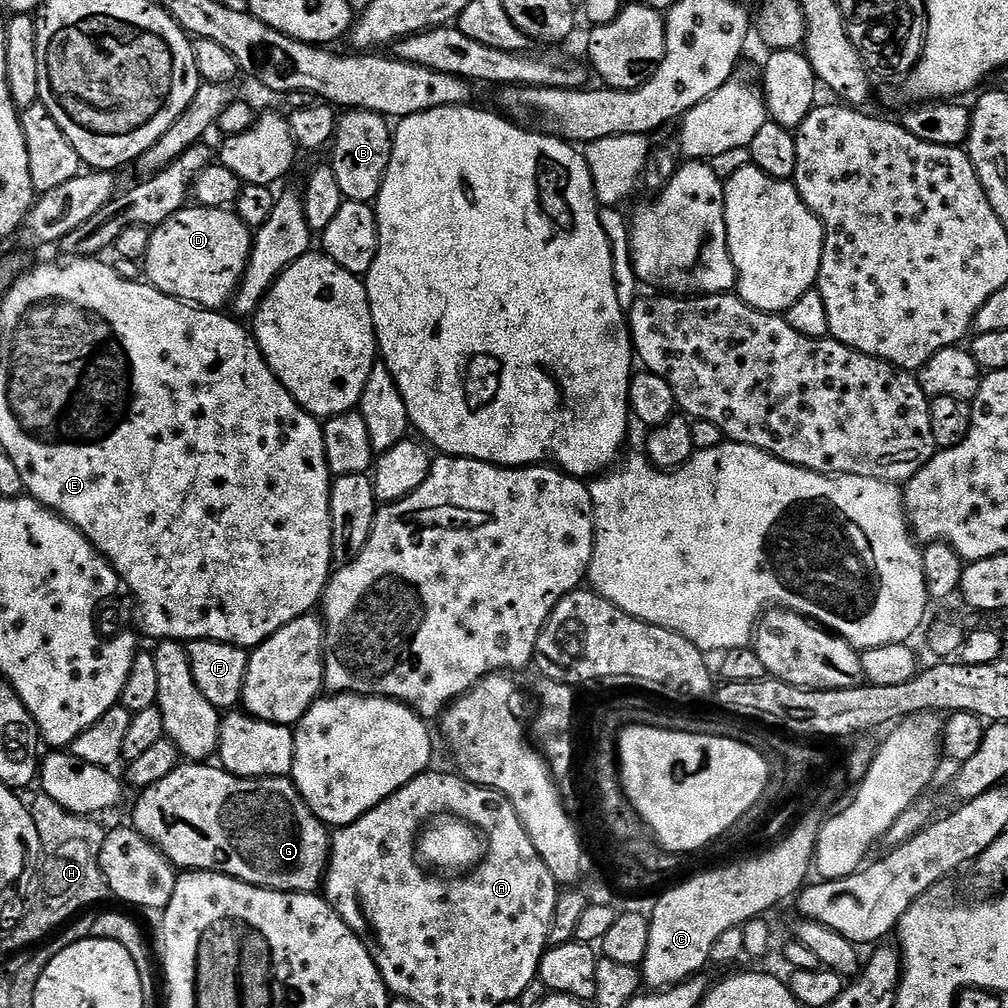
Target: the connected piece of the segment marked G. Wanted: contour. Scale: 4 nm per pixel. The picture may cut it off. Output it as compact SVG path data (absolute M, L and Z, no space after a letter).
M181 762L176 769L162 782L154 782L154 786L143 789L132 808L131 827L141 832L154 847L158 848L166 859L177 870L190 872L217 872L223 876L229 876L235 880L241 880L247 884L253 884L259 888L269 888L275 892L316 892L323 885L324 874L328 871L328 854L332 851L332 837L329 825L322 823L310 810L310 806L300 796L300 791L292 783L288 776L236 776L227 772L223 766L215 766L208 762Z

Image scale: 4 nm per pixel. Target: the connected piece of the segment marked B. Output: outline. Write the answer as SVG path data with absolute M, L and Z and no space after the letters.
M354 108L345 111L336 121L336 134L332 138L330 153L332 161L330 167L334 178L338 178L340 195L344 200L353 200L363 204L372 204L377 194L380 193L380 183L384 181L384 175L388 169L388 163L392 157L393 129L388 128L389 121L376 112L367 112L365 108Z

